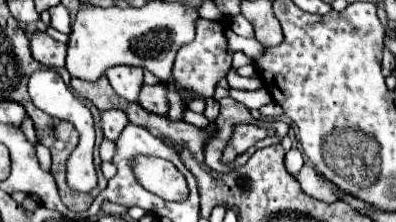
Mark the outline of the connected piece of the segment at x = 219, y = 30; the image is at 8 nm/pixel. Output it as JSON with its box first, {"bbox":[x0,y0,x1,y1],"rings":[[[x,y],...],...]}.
{"bbox":[164,19,262,121],"rings":[[[200,19],[198,21],[198,29],[196,29],[196,39],[190,45],[184,45],[178,51],[178,57],[174,61],[172,67],[172,83],[164,83],[166,91],[168,91],[168,113],[166,117],[172,121],[180,121],[182,113],[188,107],[188,101],[182,97],[182,91],[190,91],[196,93],[200,97],[212,97],[214,89],[218,85],[218,81],[222,77],[226,77],[226,73],[232,69],[232,55],[236,51],[248,51],[254,53],[254,57],[258,57],[258,53],[262,53],[262,45],[256,39],[242,39],[238,37],[228,23],[224,21],[208,21],[208,19]]]}

